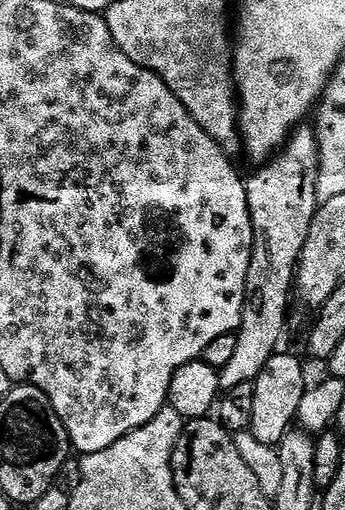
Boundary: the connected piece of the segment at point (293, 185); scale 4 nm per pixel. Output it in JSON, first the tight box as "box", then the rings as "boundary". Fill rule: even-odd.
{"box":[219,125,319,391],"boundary":[[[301,125],[292,132],[275,158],[256,169],[252,176],[247,176],[250,219],[256,236],[252,246],[244,316],[239,331],[235,332],[238,345],[234,358],[219,371],[220,385],[224,391],[234,389],[234,385],[255,381],[266,361],[277,354],[279,347],[276,346],[284,335],[284,322],[288,319],[288,290],[293,290],[302,245],[306,245],[306,233],[316,216],[319,172],[316,132],[311,126]]]}

